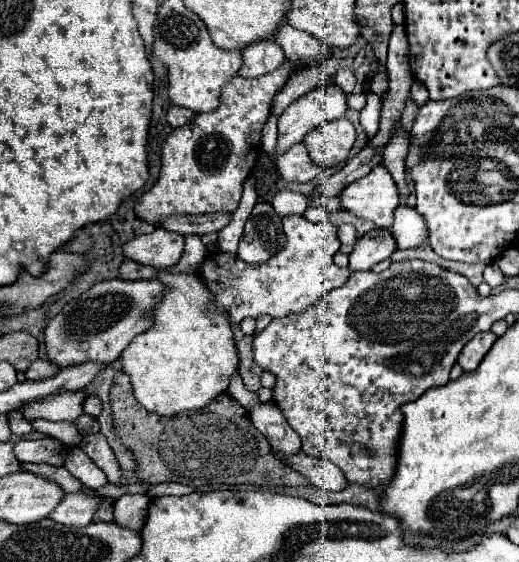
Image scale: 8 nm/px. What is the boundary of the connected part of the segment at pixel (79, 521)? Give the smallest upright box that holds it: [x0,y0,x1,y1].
[51,493,99,527]

